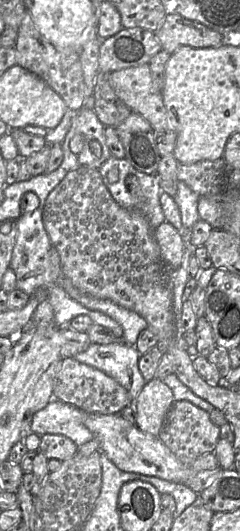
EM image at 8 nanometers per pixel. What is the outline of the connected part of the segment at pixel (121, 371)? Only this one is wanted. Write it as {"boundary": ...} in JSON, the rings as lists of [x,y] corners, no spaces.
{"boundary":[[[119,341],[105,345],[91,343],[86,351],[73,358],[113,378],[128,391],[133,401],[146,384],[138,367],[140,356],[134,346]]]}

